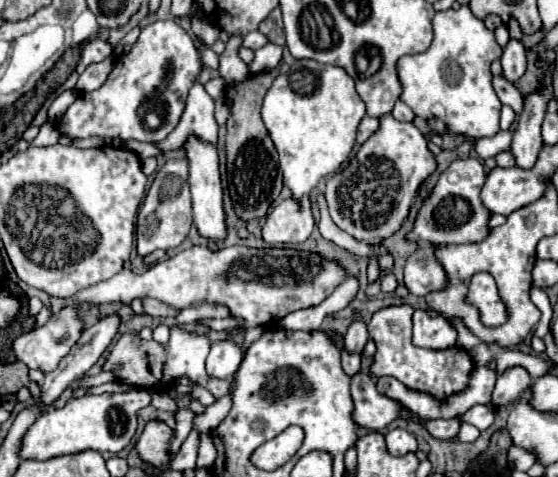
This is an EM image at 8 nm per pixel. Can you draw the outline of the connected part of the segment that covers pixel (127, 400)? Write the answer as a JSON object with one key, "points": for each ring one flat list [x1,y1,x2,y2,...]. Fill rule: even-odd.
{"points":[[133,388,125,394,99,394,99,396,85,394,81,398,73,398,63,408,47,410,27,428,27,432,23,434,23,440,21,440,19,458,23,458,23,460,27,460,27,458,49,460,49,458,63,456,63,454,75,454,75,452,81,452,81,450,87,450,87,448,97,450,97,452,113,452,113,454,121,452,131,442,131,438,135,436,137,410,147,406,147,404,151,404,151,396,147,394,145,388]]}

